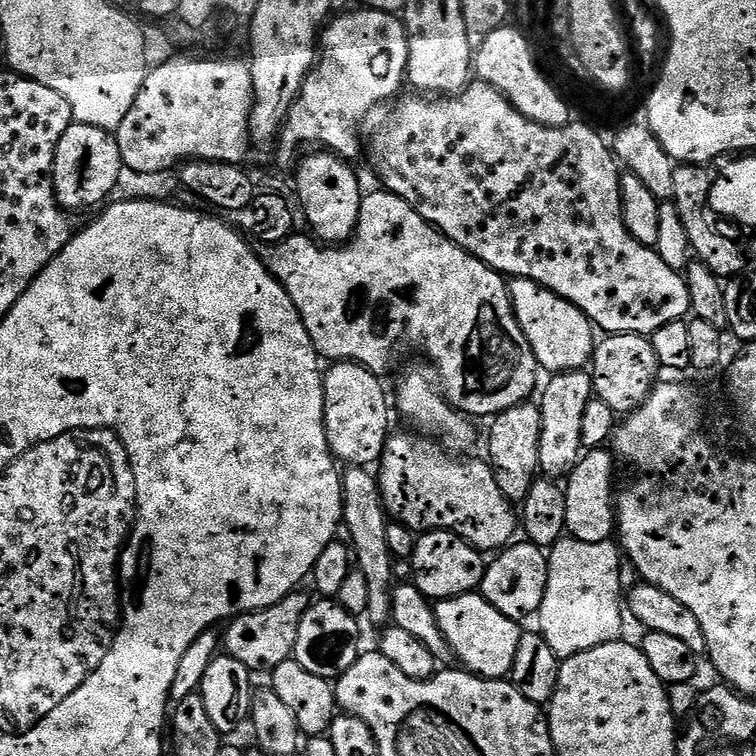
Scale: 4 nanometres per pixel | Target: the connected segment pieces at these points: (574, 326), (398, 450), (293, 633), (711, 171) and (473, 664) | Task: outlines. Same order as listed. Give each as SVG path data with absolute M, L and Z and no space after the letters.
M513 279L508 284L508 297L512 300L518 326L522 334L526 334L530 350L534 350L536 363L543 371L545 368L548 374L559 374L579 372L589 367L594 351L594 325L578 306L533 280Z
M408 432L389 435L380 456L378 479L385 513L416 534L454 532L484 554L511 545L512 535L518 532L518 512L512 509L513 501L498 490L491 467L483 459L457 458L443 447Z
M300 590L291 592L289 596L282 598L274 606L263 608L257 612L248 612L245 616L235 617L225 627L229 628L223 629L222 632L222 648L226 655L242 662L242 666L246 666L254 674L260 674L260 672L270 674L275 668L282 666L282 662L293 659L298 642L298 626L302 622L310 603L309 597L304 597L302 593L303 591Z
M680 164L674 167L674 194L671 203L675 204L678 210L678 218L682 218L682 226L686 226L686 238L691 255L699 263L705 264L714 275L731 278L745 271L746 264L743 254L726 237L719 236L708 221L708 199L717 175L717 169L707 164Z
M468 592L449 600L435 601L436 621L452 647L453 657L461 660L467 671L485 676L487 680L503 680L514 666L514 654L518 654L518 642L522 628L517 621L511 620L497 610L481 594Z

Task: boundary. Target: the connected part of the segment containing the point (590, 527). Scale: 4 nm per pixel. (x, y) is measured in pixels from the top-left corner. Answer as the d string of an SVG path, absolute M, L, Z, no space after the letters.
M585 451L576 463L576 469L567 476L563 485L566 502L564 527L571 539L582 542L606 542L613 539L618 512L614 507L614 488L612 492L612 460L614 456L611 451Z

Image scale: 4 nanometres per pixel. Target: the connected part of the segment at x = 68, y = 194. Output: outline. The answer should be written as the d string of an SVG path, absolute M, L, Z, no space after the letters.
M71 123L59 133L52 153L52 187L65 210L103 205L120 180L122 165L115 135L107 128Z

